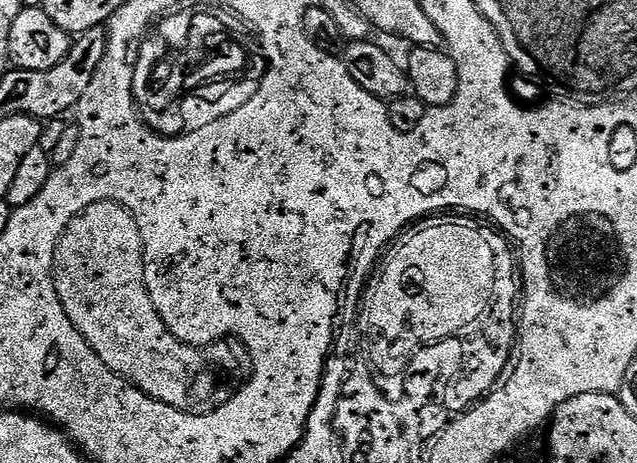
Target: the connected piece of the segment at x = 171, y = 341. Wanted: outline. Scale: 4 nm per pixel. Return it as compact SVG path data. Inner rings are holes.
M99 200L94 202L94 206L86 206L86 210L82 210L82 214L75 216L70 226L64 228L56 247L52 270L56 278L58 298L66 310L66 318L70 318L78 334L86 338L100 361L111 372L118 374L135 388L140 388L150 398L176 408L176 356L180 356L180 364L184 364L184 352L188 352L188 344L183 344L168 329L166 322L162 322L150 298L144 277L142 234L130 210L112 200Z

